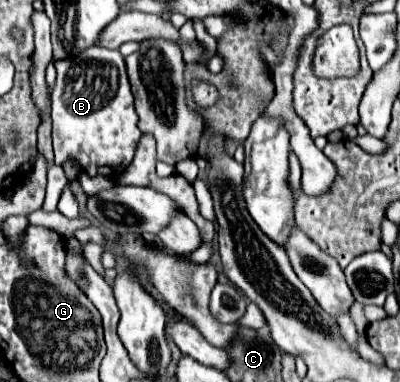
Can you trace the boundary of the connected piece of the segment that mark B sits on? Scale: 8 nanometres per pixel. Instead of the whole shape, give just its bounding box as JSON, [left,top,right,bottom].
[54,47,138,179]

